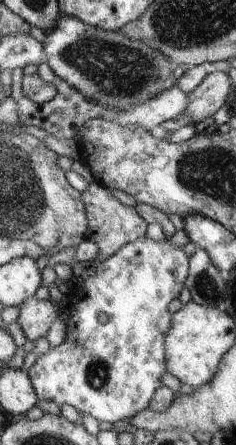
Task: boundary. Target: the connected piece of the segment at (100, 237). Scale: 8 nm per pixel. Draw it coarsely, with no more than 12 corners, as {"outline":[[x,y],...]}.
{"outline":[[107,187],[83,192],[89,239],[104,262],[147,233],[148,223]]}

